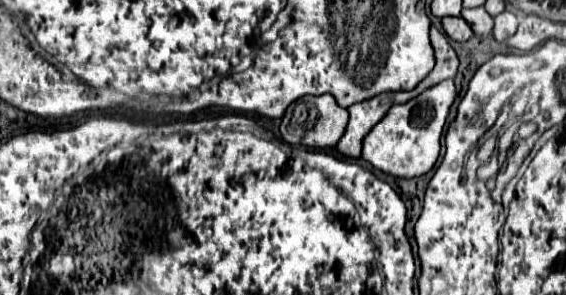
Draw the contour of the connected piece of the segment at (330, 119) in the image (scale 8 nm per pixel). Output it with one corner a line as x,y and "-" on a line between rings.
317,96
313,104
319,112
317,122
301,136
299,144
307,148
333,148
345,132
349,114
345,108
339,108
331,96

